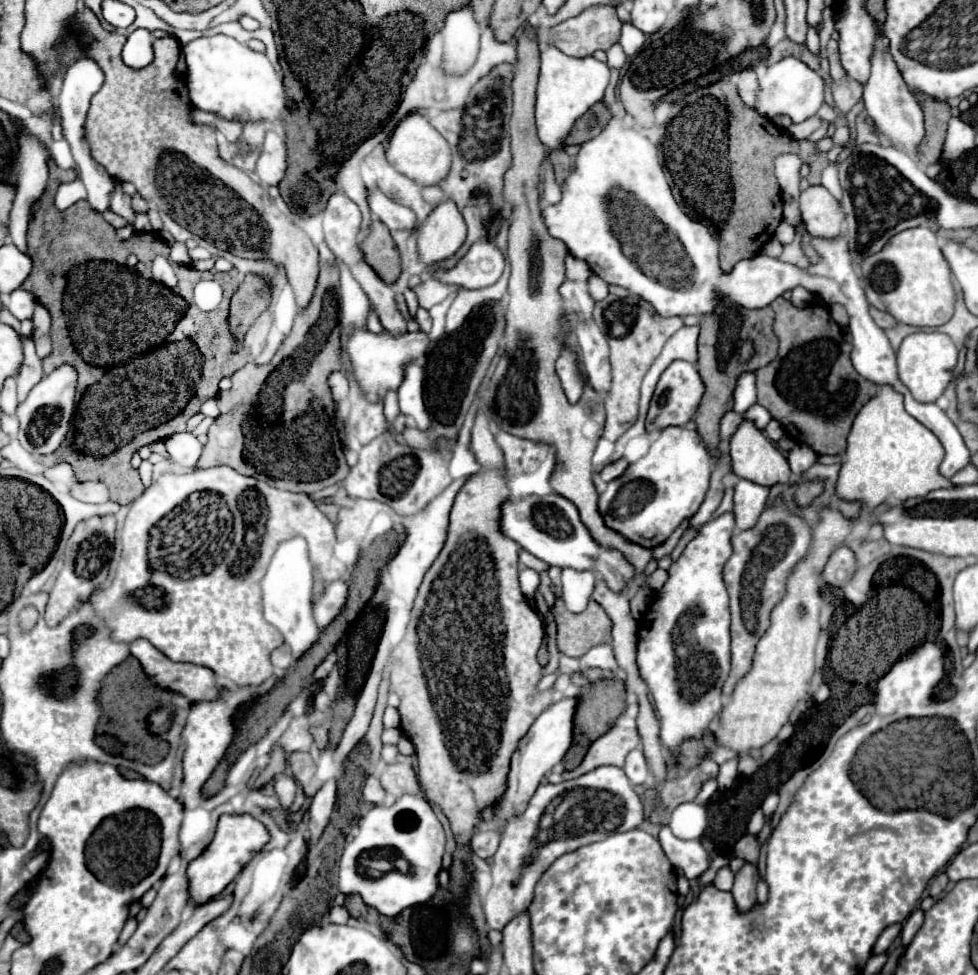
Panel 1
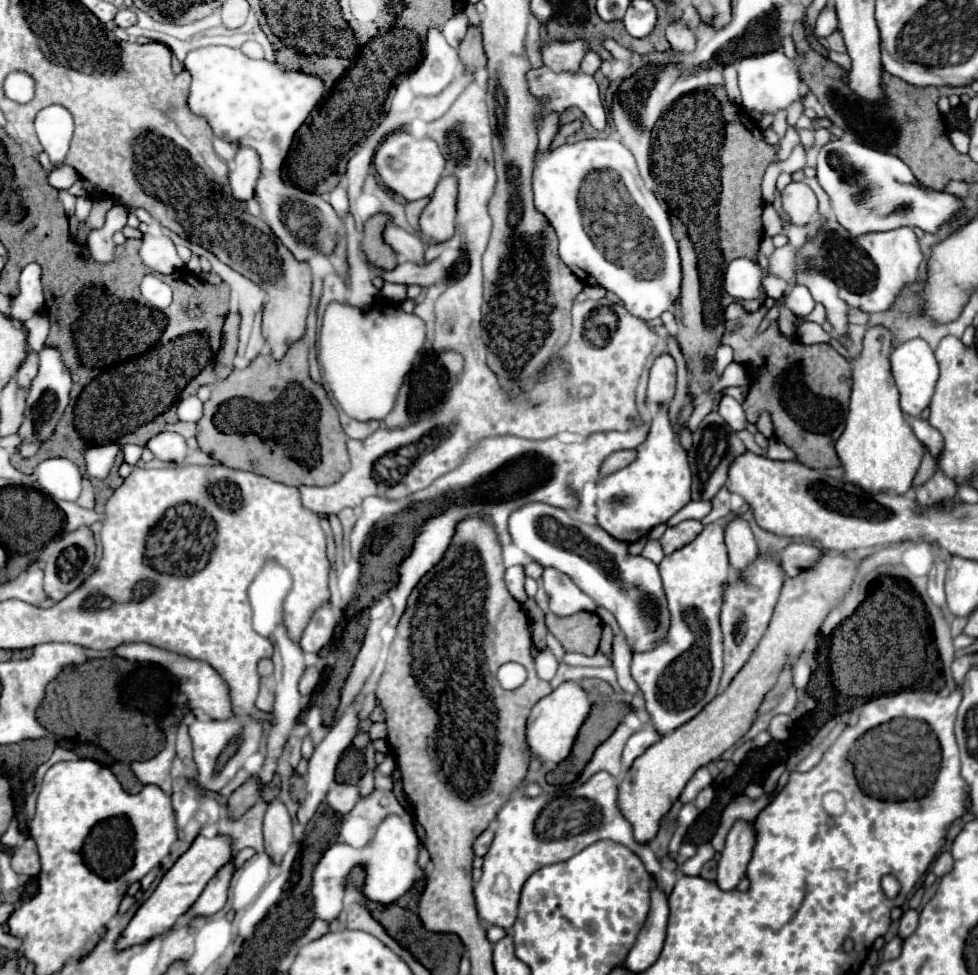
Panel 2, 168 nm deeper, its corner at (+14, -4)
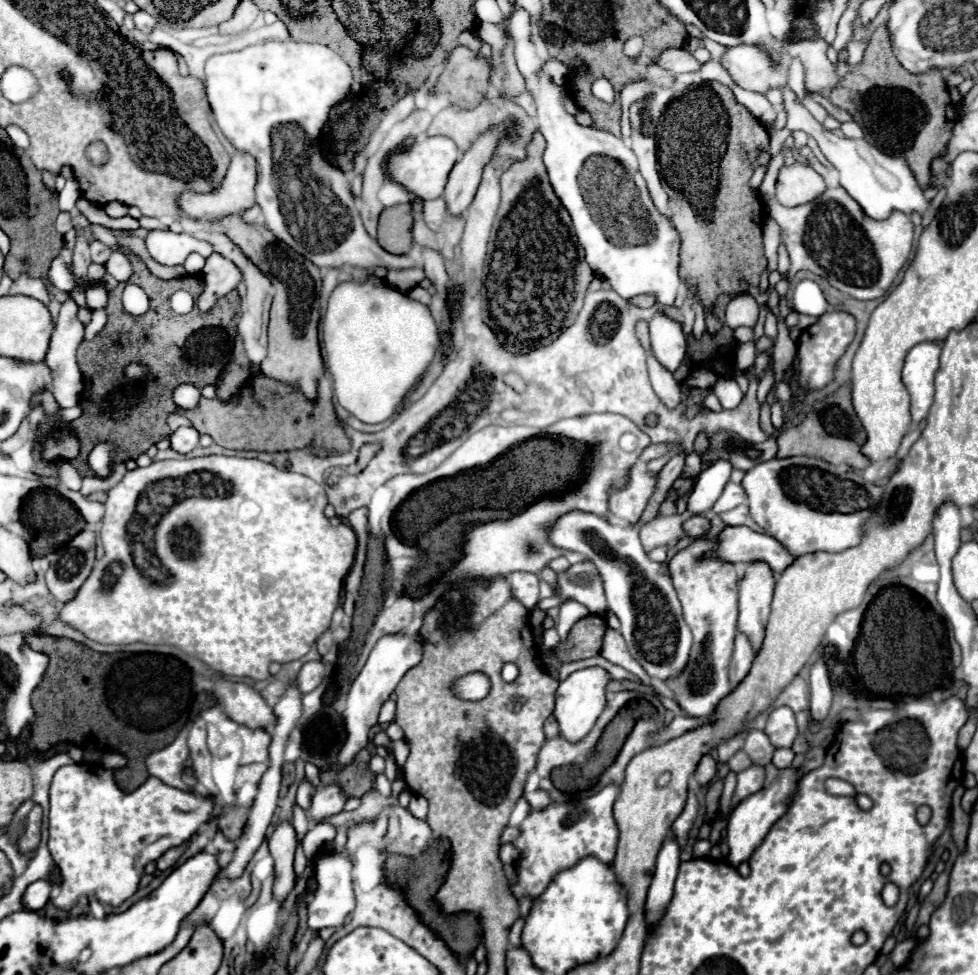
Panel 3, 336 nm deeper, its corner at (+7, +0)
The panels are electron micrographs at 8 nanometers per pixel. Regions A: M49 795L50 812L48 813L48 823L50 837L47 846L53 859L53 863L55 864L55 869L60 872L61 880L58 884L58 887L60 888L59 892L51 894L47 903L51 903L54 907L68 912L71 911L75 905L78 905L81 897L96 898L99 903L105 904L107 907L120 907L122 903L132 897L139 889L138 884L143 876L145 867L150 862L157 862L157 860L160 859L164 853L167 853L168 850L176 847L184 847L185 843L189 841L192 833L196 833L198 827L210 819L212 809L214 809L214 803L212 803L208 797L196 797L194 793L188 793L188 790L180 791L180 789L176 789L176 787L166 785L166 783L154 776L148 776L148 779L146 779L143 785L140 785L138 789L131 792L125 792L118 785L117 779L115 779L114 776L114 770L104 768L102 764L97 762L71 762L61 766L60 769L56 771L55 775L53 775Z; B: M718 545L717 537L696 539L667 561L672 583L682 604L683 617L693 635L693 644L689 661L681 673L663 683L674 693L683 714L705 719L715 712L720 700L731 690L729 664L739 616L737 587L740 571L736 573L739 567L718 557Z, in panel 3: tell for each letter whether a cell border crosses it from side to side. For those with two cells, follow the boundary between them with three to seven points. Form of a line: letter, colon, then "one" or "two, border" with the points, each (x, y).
A: one
B: one

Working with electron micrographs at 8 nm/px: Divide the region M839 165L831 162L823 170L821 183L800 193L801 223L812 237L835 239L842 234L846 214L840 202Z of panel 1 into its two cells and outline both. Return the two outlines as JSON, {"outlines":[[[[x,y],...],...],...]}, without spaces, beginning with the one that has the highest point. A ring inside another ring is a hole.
{"outlines":[[[[831,162],[824,170],[821,179],[821,186],[829,190],[836,199],[842,199],[842,187],[839,182],[839,165],[838,162]]],[[[821,184],[810,186],[799,198],[804,230],[812,237],[835,239],[842,234],[845,210],[840,200]]]]}

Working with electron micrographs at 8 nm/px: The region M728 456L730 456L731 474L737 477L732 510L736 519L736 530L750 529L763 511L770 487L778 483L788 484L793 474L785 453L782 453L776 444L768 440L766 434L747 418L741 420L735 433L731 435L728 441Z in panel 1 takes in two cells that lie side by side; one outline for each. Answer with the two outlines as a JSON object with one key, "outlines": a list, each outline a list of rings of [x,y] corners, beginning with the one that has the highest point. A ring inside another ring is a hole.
{"outlines":[[[[747,418],[741,420],[735,433],[731,435],[728,441],[728,456],[730,456],[731,474],[737,478],[747,479],[769,488],[778,483],[788,484],[792,479],[793,474],[785,453],[782,453],[776,444],[768,440],[766,434]]],[[[737,478],[734,485],[733,514],[736,530],[750,529],[758,521],[769,497],[770,488],[747,479]]]]}

